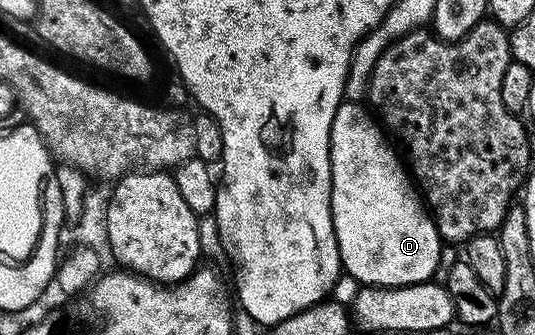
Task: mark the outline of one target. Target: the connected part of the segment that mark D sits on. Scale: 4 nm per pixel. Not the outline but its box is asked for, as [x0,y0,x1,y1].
[330,102,444,288]

